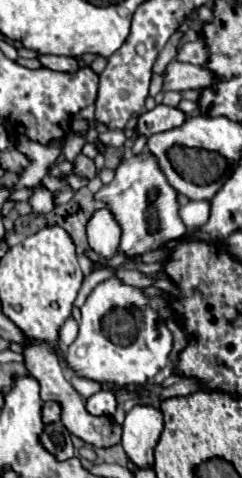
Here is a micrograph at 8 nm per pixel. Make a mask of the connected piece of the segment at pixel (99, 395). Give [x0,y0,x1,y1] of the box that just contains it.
[86,390,118,418]

